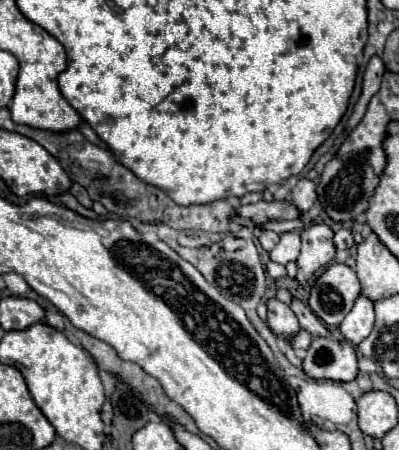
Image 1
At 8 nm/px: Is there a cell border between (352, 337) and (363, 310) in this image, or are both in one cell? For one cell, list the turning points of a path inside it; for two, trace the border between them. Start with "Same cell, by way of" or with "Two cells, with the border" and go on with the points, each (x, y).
Same cell, by way of (350, 322)

